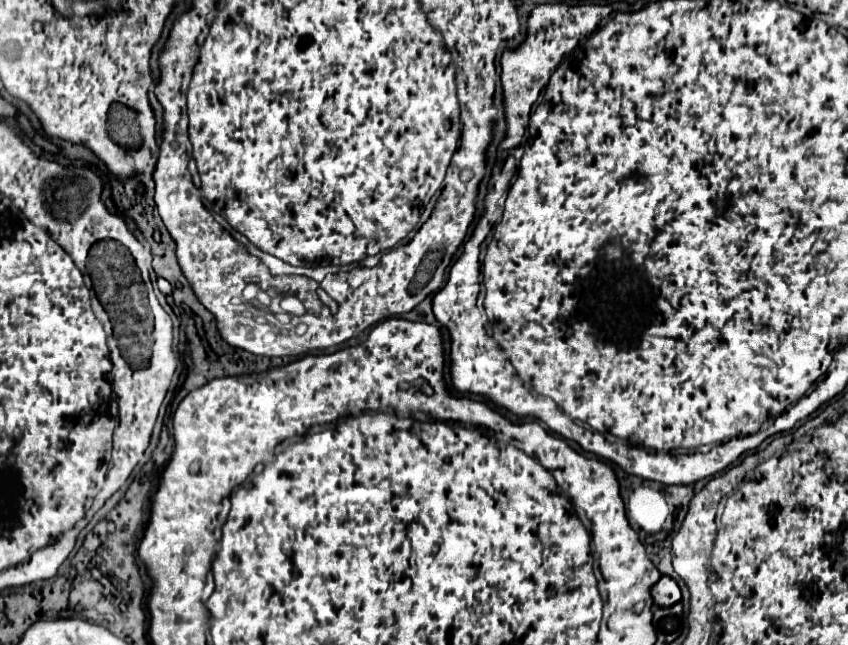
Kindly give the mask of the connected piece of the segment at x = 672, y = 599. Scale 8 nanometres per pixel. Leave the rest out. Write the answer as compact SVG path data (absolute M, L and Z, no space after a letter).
M661 576L661 580L651 588L651 596L657 606L673 606L681 600L681 590L673 578Z

